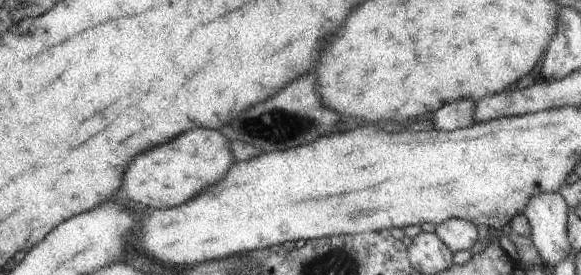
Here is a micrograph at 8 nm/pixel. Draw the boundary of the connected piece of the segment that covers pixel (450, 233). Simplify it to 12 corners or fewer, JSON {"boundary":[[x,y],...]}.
{"boundary":[[463,218],[437,224],[435,233],[453,253],[470,250],[477,226]]}

